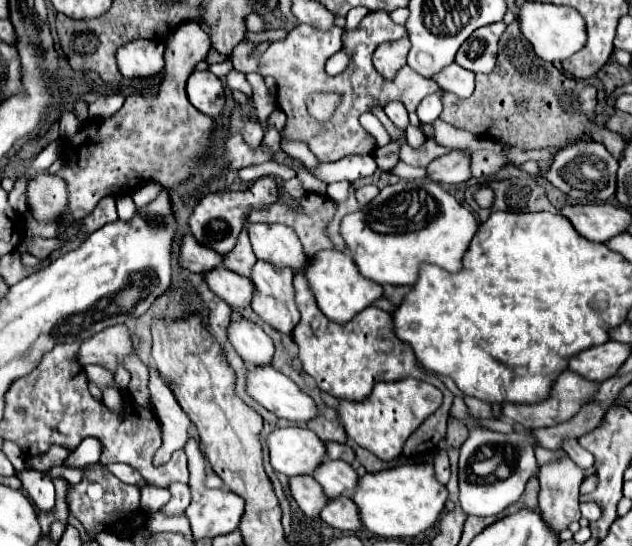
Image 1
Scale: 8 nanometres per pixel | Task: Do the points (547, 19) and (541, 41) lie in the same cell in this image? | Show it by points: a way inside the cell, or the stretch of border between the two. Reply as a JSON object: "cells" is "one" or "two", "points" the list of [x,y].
{"cells":"one","points":[[544,30]]}

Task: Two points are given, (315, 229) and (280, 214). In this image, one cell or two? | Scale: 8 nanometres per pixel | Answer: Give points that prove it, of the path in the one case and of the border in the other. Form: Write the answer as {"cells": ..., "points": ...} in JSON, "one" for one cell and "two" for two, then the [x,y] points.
{"cells":"one","points":[[302,220]]}

